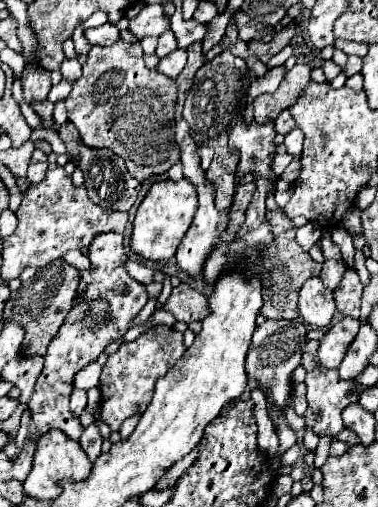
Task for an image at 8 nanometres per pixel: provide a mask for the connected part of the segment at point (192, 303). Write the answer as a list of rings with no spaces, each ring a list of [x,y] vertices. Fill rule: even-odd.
[[[182,282],[178,288],[172,288],[170,298],[162,304],[162,310],[170,312],[176,320],[194,322],[206,316],[206,296],[194,290],[190,284]]]

